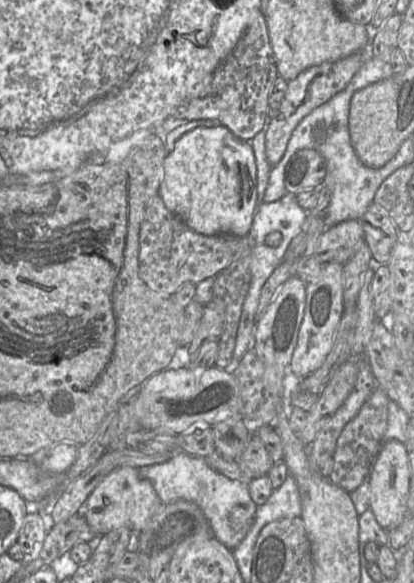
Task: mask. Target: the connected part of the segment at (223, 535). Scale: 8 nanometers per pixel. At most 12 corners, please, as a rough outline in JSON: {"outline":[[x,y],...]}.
{"outline":[[178,450],[138,469],[163,504],[196,504],[230,550],[257,506],[248,482]]}

